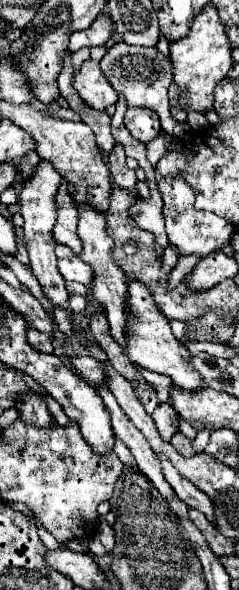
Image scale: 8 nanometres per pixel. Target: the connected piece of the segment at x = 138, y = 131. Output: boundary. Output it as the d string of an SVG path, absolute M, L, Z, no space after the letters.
M128 109L124 117L124 125L130 131L130 135L144 145L150 143L154 137L160 135L160 119L150 109Z

